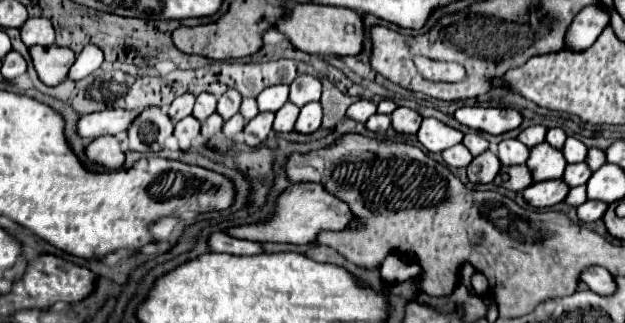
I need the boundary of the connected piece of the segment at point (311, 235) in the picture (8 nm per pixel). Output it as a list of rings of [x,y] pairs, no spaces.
[[[295,183],[291,185],[277,201],[277,211],[271,221],[259,225],[243,225],[229,229],[227,233],[237,239],[249,239],[259,243],[291,243],[291,245],[309,245],[317,241],[321,231],[345,231],[357,227],[359,221],[353,217],[347,203],[337,199],[333,193],[317,183]]]

